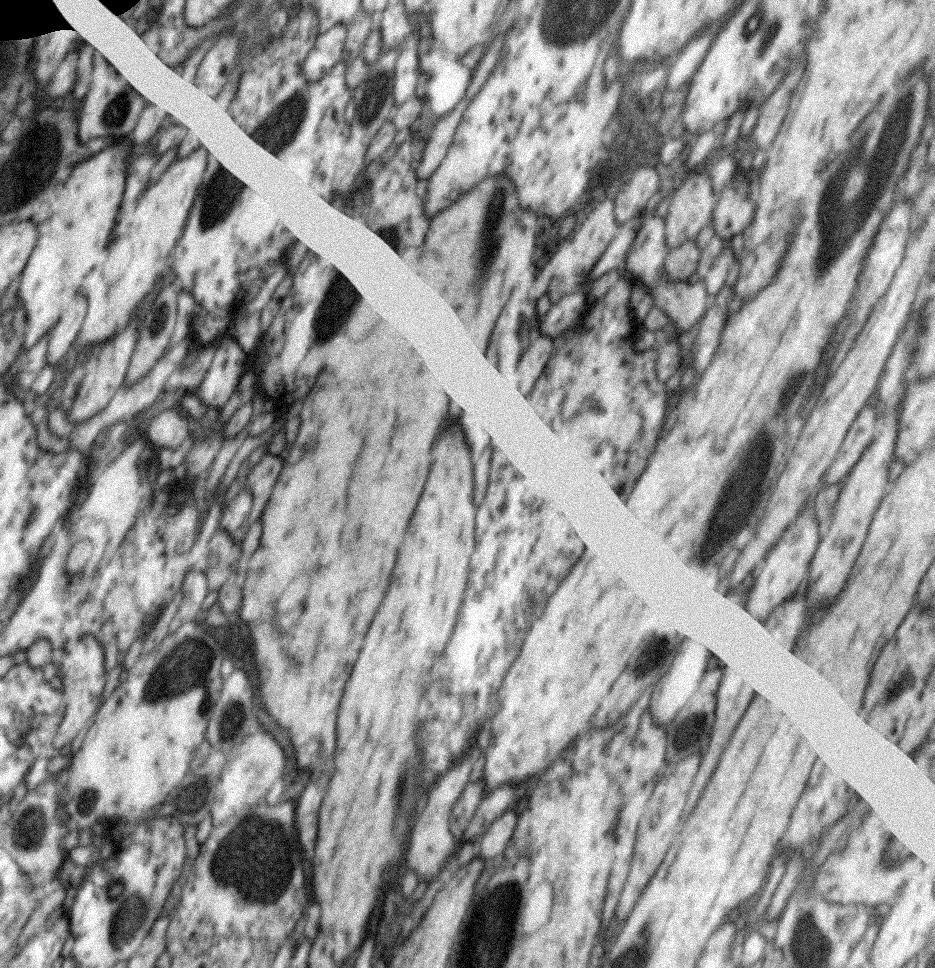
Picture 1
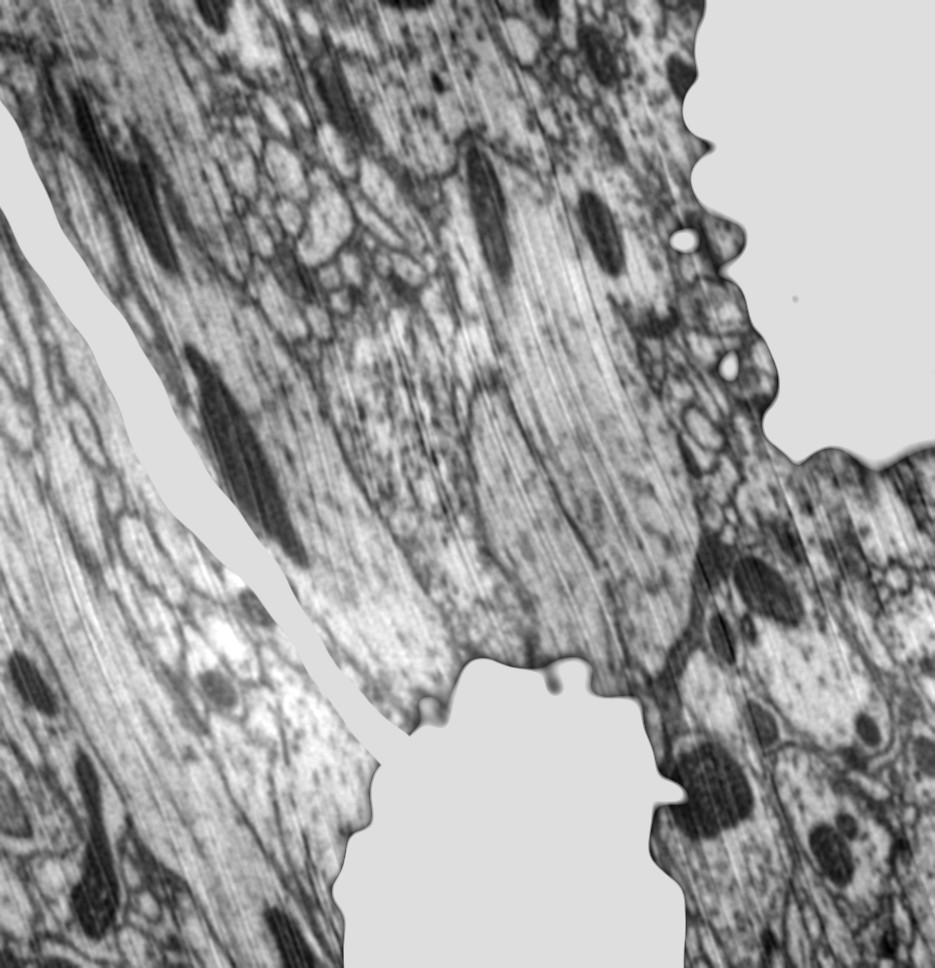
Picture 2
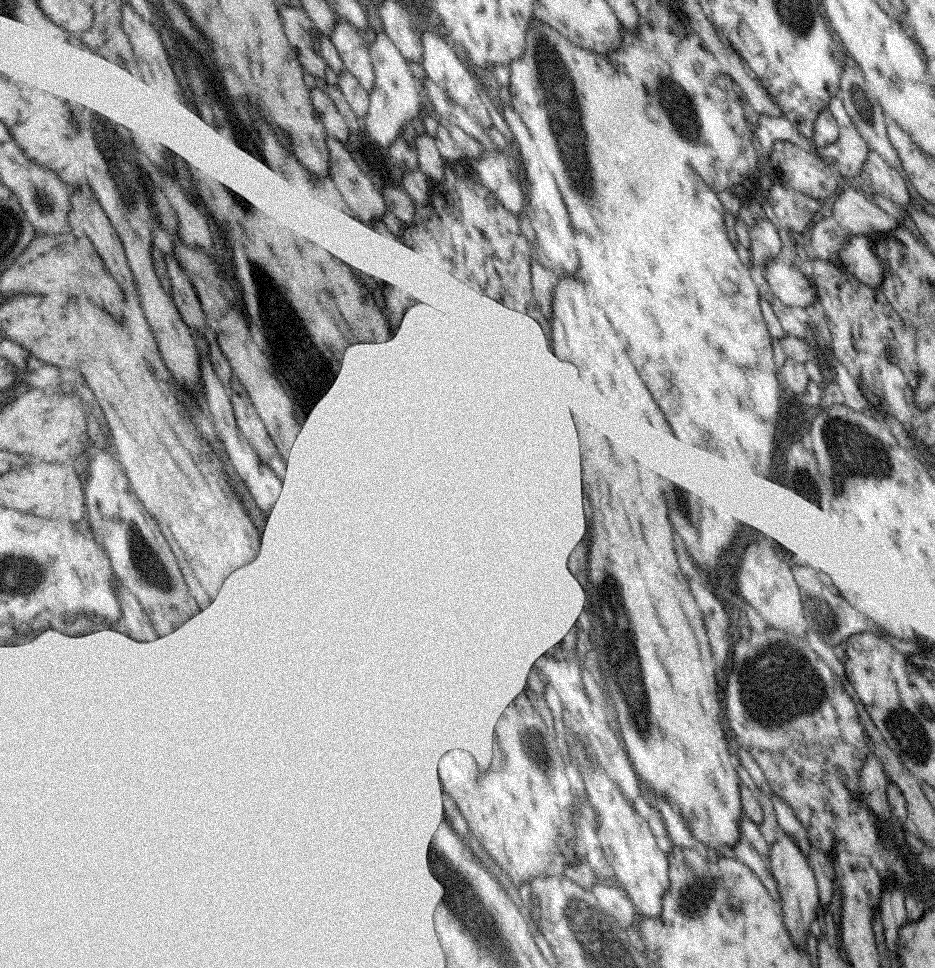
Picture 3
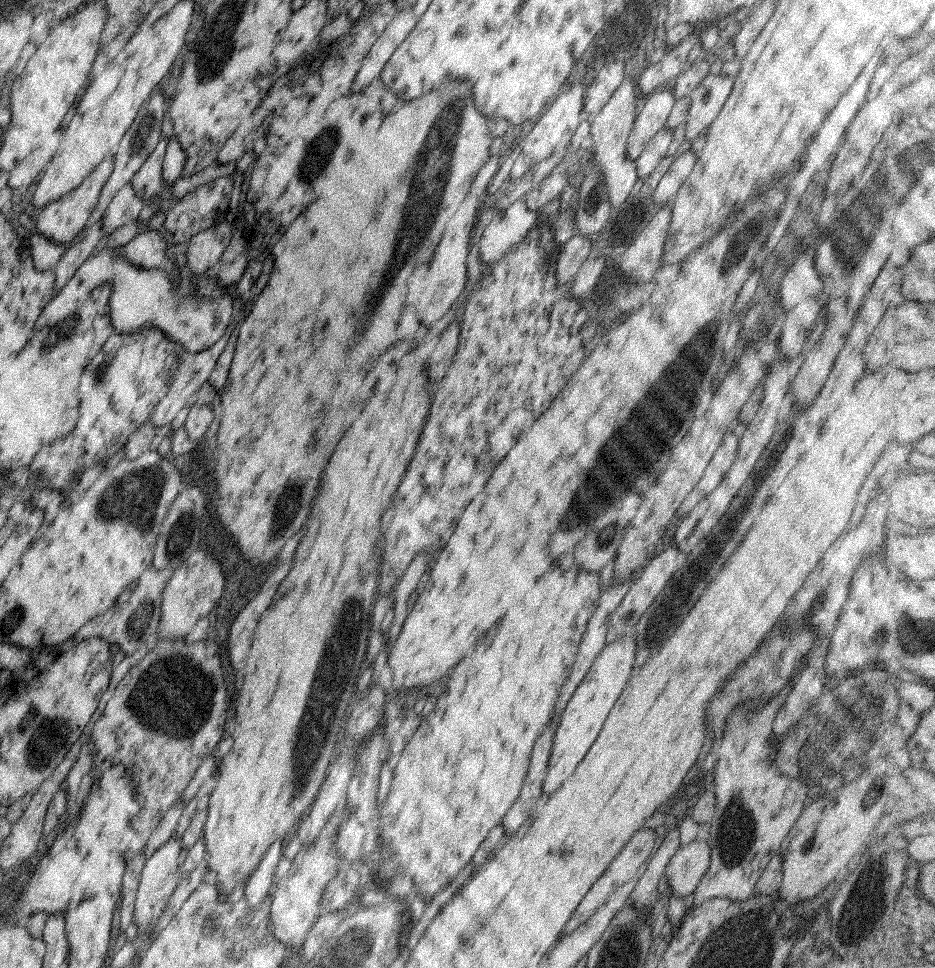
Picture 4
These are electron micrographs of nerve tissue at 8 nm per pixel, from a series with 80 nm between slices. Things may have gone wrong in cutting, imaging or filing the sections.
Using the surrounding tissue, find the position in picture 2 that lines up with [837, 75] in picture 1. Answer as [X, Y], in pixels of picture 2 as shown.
[138, 40]

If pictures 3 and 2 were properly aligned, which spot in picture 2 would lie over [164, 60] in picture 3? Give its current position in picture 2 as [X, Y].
[81, 178]

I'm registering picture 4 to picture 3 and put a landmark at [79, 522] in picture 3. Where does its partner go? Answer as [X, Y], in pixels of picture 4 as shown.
[877, 581]

